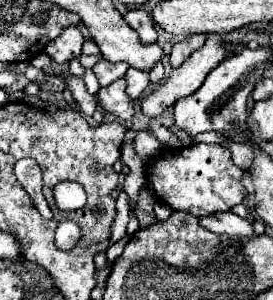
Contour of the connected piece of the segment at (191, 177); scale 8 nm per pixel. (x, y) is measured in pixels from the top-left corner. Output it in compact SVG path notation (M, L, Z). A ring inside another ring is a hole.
M195 143L176 153L164 153L146 165L146 175L164 203L174 211L186 211L196 217L230 211L246 197L246 189L240 185L242 169L232 163L230 151L224 145Z

